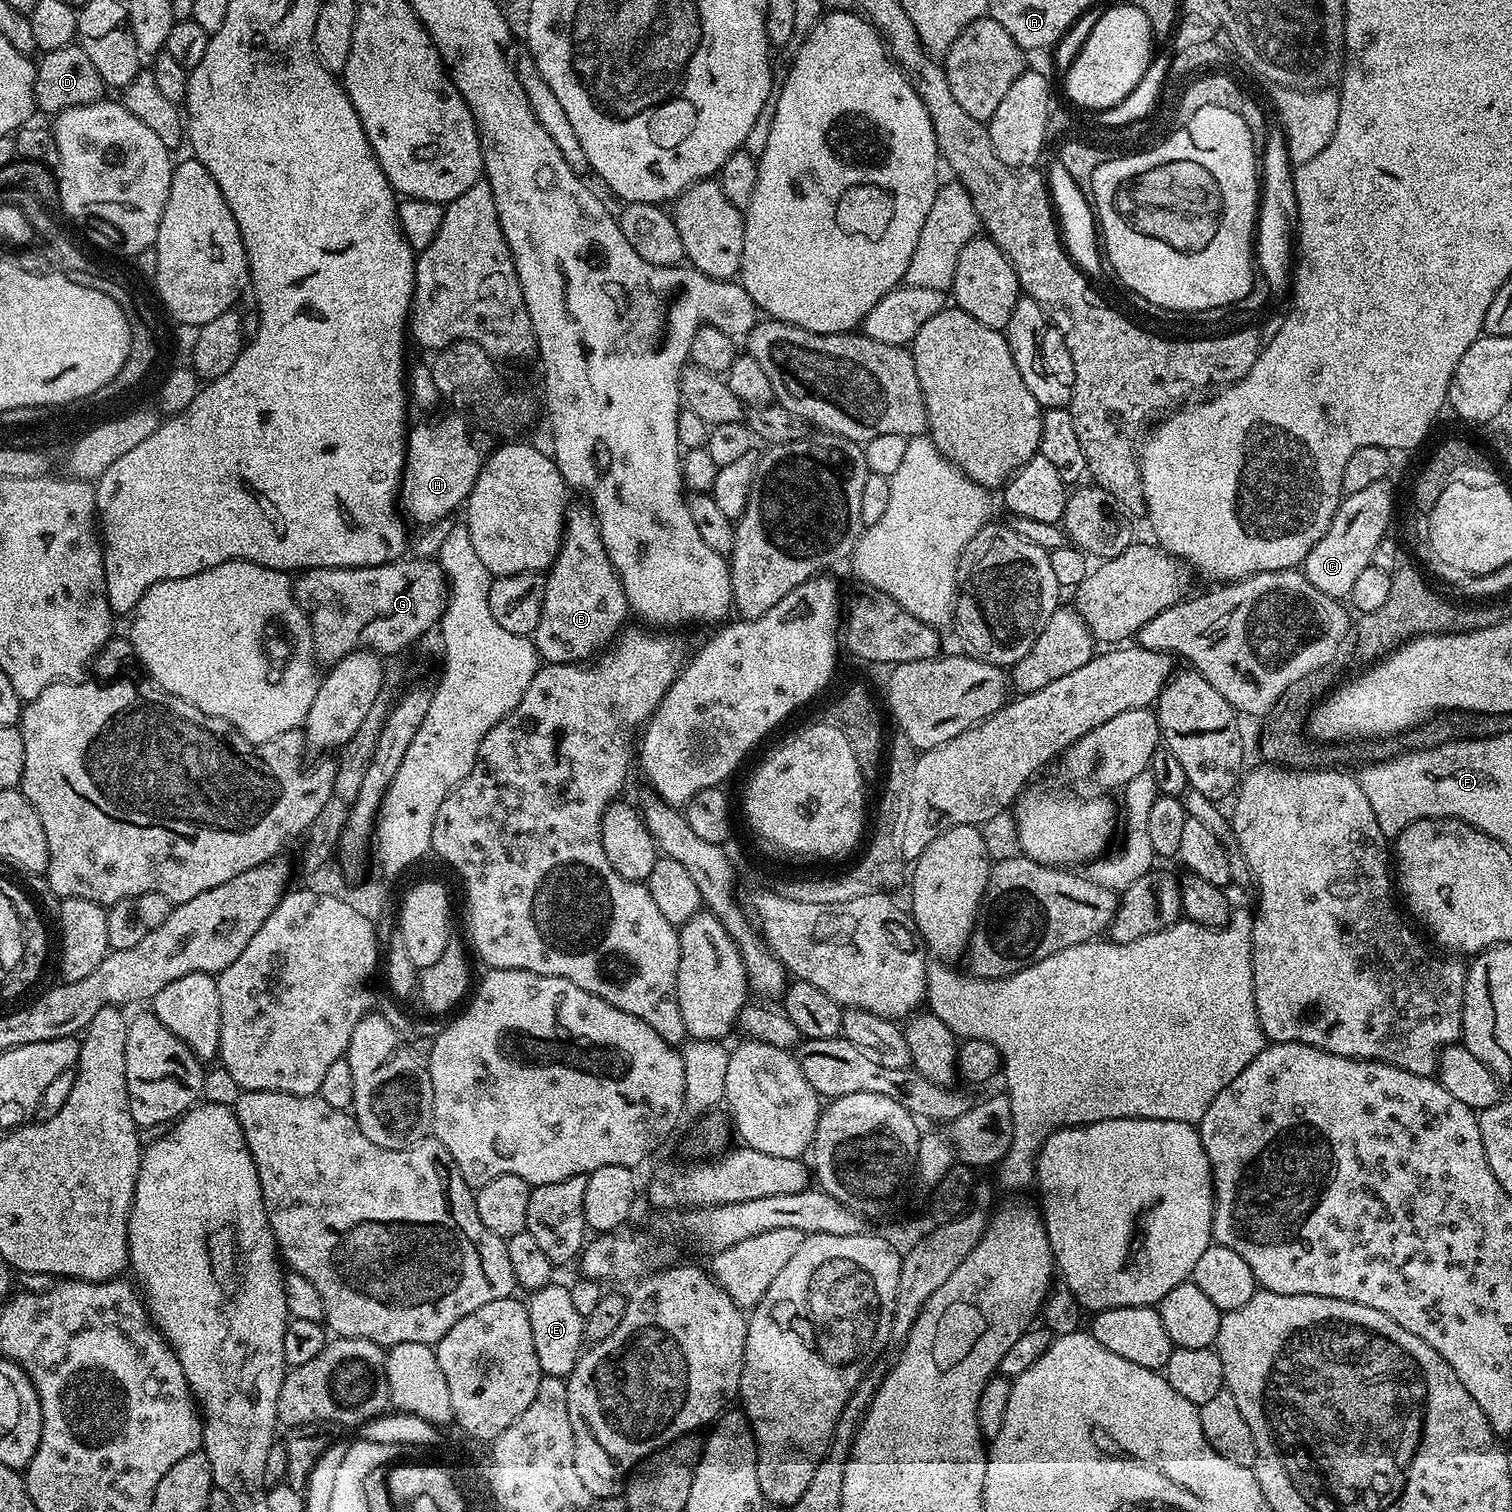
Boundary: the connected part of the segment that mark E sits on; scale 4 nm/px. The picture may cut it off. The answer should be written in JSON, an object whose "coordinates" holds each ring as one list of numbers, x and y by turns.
{"coordinates":[[553,1282,535,1289,527,1297,530,1335,534,1338,534,1350,538,1353,538,1366,545,1376,568,1377,578,1362,585,1347,584,1317,578,1314,574,1301,570,1299,570,1287,567,1283]]}

